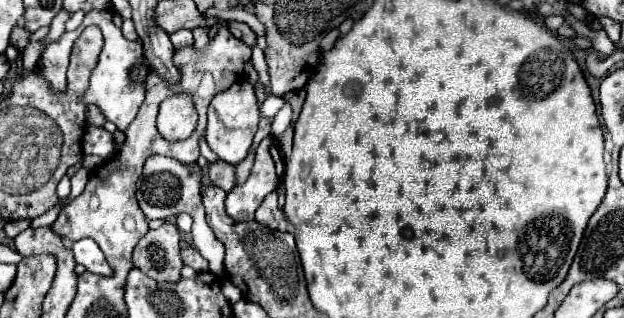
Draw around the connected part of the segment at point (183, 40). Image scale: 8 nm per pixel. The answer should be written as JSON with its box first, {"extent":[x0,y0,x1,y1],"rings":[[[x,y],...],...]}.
{"extent":[171,28,193,50],"rings":[[[181,28],[181,30],[177,30],[177,32],[171,34],[171,42],[173,42],[175,50],[179,50],[179,48],[187,48],[187,46],[193,46],[193,34],[191,34],[191,30]]]}

